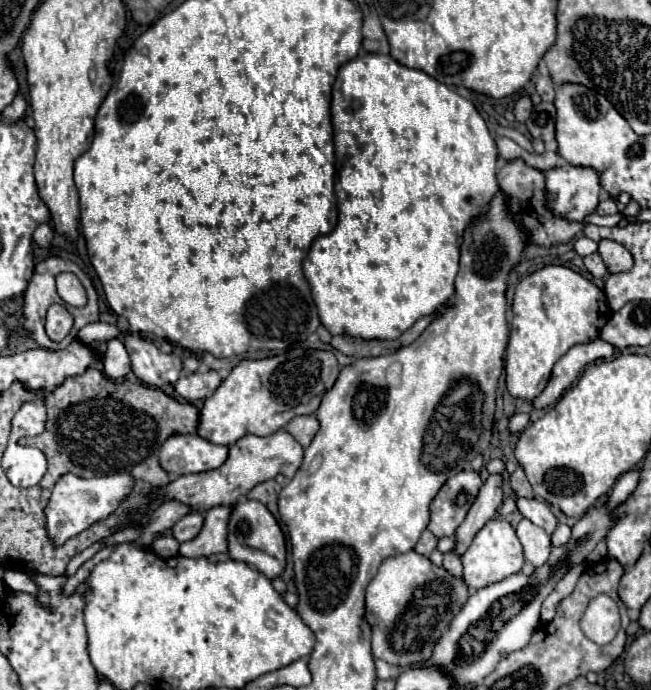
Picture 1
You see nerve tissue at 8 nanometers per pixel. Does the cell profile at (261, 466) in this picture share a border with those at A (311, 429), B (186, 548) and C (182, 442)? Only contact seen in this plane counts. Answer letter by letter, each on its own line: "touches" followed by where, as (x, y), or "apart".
A: touches (294, 438)
B: touches (217, 506)
C: touches (206, 470)

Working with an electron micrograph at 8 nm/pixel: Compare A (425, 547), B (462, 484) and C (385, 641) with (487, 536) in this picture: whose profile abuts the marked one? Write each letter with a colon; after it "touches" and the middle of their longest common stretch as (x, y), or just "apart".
A: apart
B: apart
C: touches (467, 583)

